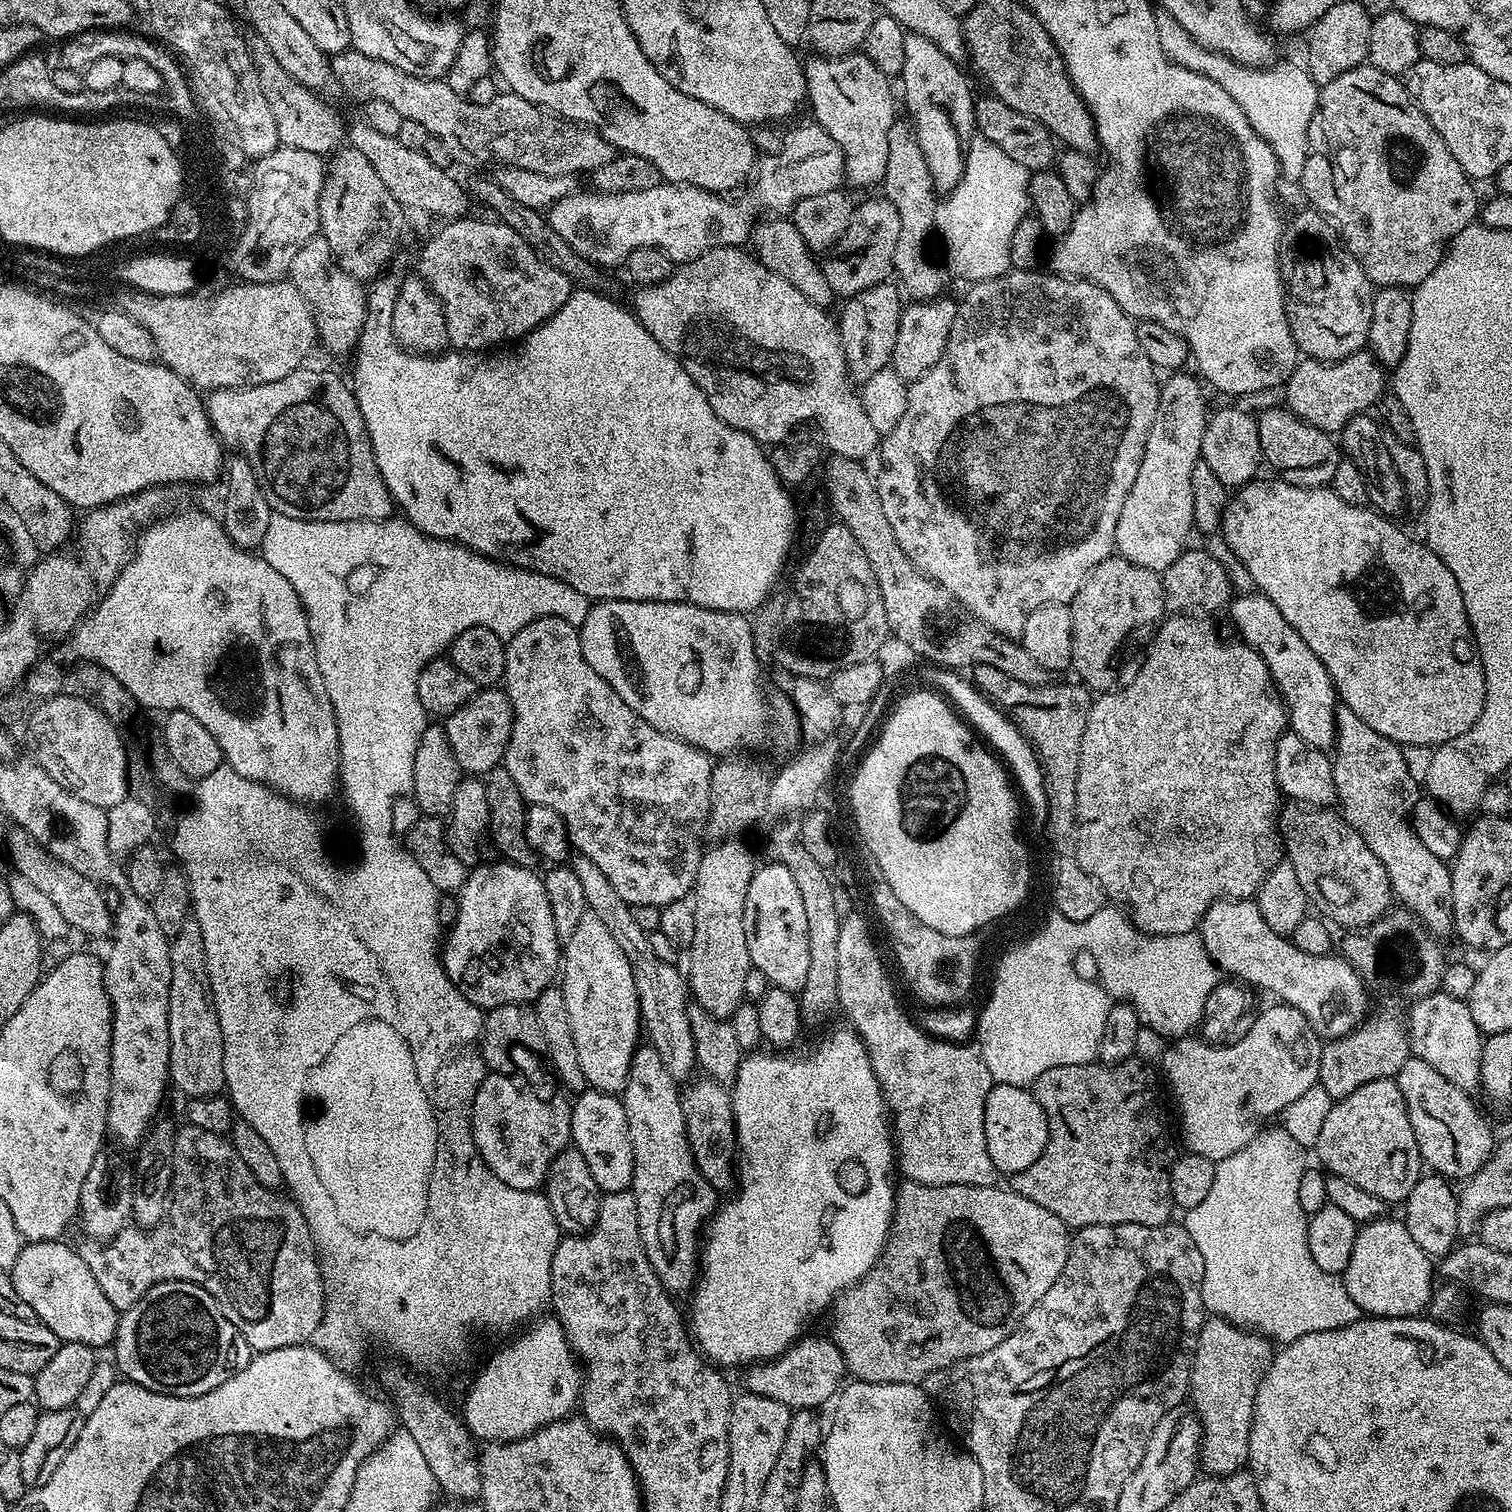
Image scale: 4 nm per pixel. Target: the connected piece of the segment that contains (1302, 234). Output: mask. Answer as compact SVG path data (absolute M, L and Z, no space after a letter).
M1307 211L1298 213L1293 218L1292 224L1290 220L1292 245L1289 248L1287 245L1286 255L1282 260L1284 305L1286 318L1290 322L1290 334L1294 338L1297 349L1305 357L1325 362L1350 358L1350 354L1365 351L1368 342L1374 285L1354 258L1354 254L1350 254L1350 250L1340 239L1340 233L1332 221L1320 212Z

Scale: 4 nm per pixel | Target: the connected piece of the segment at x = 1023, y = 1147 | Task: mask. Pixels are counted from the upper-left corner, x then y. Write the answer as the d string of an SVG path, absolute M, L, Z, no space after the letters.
M993 1083L986 1098L984 1125L986 1150L1000 1174L1021 1172L1038 1162L1048 1141L1048 1114L1042 1110L1042 1106L1028 1088Z

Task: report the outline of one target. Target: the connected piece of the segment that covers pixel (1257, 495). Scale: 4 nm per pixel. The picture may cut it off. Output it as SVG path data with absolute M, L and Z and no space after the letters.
M1257 478L1251 484L1244 485L1229 499L1228 507L1224 510L1222 537L1228 543L1229 550L1240 559L1241 566L1248 571L1249 578L1256 583L1255 591L1270 598L1270 602L1278 606L1282 618L1286 618L1286 622L1290 622L1290 626L1294 626L1294 630L1302 634L1302 642L1306 642L1306 646L1310 646L1310 650L1318 654L1322 666L1326 666L1343 707L1354 710L1354 714L1358 714L1358 718L1362 718L1362 722L1366 722L1370 730L1378 730L1378 734L1401 746L1413 744L1416 748L1426 747L1425 749L1464 736L1466 730L1470 730L1482 714L1486 682L1480 652L1466 618L1466 602L1462 602L1462 590L1458 590L1454 574L1446 570L1444 563L1428 549L1427 543L1419 539L1411 540L1396 522L1371 507L1350 506L1350 502L1342 502L1342 498L1338 498L1338 494L1334 494L1328 486L1303 488L1279 478L1271 479Z

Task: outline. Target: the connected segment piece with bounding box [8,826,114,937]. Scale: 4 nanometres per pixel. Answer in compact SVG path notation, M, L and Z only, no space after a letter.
M15 826L9 829L8 860L12 863L11 871L31 881L35 889L42 890L42 893L54 902L72 930L78 930L84 936L107 937L114 923L114 912L106 906L101 885L95 880L85 878L83 874L78 874L78 870L73 870L71 866L66 866L62 858L54 858L54 854L35 843L32 837L26 834L26 830Z

